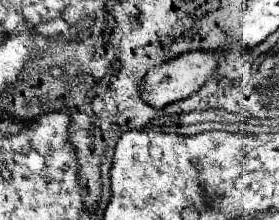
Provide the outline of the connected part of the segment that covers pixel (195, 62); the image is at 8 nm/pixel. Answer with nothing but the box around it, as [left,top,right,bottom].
[140,51,218,109]

